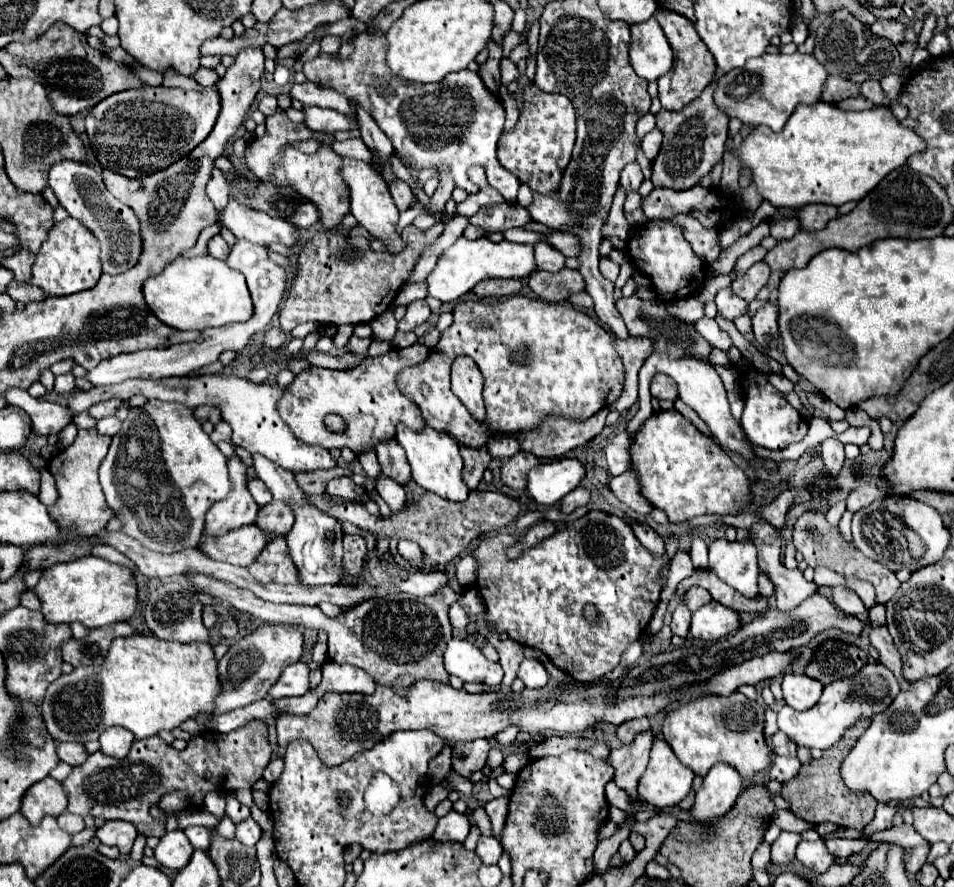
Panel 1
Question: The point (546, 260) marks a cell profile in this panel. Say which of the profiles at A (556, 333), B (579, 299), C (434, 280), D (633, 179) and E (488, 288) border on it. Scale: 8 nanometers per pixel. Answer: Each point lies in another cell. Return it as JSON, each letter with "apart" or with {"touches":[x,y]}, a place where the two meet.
{"A":"apart","B":"apart","C":{"touches":[533,257]},"D":"apart","E":"apart"}

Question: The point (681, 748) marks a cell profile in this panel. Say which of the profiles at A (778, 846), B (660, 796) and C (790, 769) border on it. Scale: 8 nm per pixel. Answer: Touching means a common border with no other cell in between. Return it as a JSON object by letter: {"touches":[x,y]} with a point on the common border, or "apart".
{"A":"apart","B":{"touches":[676,756]},"C":{"touches":[769,763]}}

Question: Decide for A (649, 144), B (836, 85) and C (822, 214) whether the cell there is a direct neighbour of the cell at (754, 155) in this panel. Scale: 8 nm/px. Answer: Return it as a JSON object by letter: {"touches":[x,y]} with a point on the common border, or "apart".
{"A":"apart","B":{"touches":[829,102]},"C":{"touches":[820,203]}}

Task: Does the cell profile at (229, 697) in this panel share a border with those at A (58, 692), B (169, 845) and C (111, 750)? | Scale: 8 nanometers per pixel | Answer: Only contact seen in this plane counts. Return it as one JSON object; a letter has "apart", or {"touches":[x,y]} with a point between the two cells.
{"A":{"touches":[219,684]},"B":"apart","C":"apart"}

